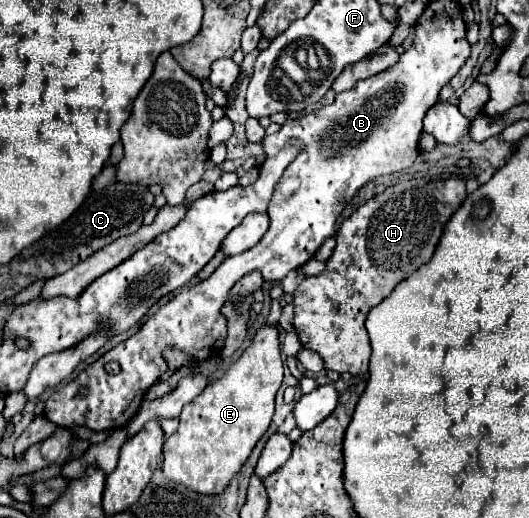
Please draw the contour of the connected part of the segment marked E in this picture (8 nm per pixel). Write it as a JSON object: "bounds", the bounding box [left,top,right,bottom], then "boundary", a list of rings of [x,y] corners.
{"bounds":[162,327,284,495],"boundary":[[[260,327],[242,357],[194,401],[184,405],[178,431],[164,441],[162,471],[170,481],[186,485],[196,493],[216,495],[224,493],[228,481],[242,469],[254,445],[270,427],[274,397],[284,377],[276,333],[276,327]]]}

